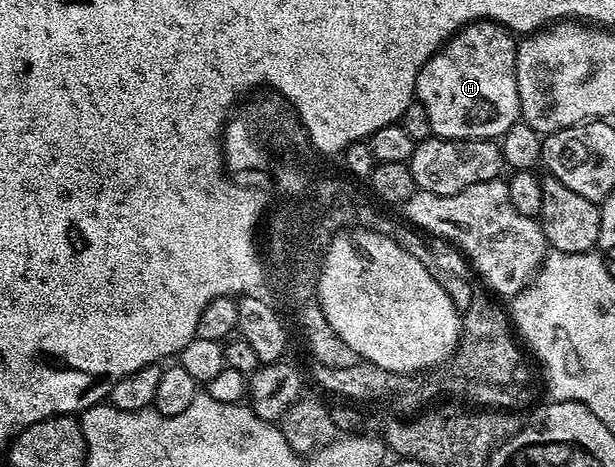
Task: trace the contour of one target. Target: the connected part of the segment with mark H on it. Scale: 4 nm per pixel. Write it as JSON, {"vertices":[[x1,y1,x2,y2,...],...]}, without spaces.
{"vertices":[[479,21,461,27,445,45,418,70,416,99,427,110,433,134,440,139,501,140,505,131,519,122,520,95,517,93,517,46,511,32,498,23]]}

